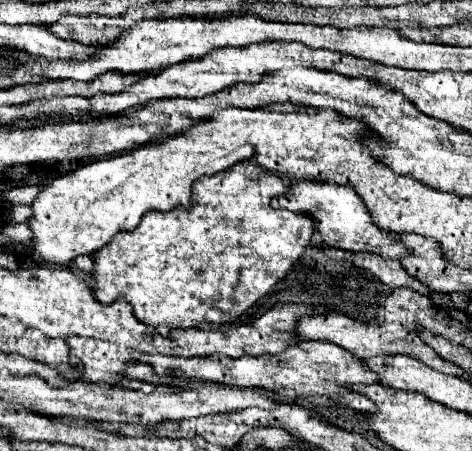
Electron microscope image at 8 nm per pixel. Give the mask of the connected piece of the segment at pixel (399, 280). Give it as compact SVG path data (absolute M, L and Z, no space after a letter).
M343 252L345 260L351 260L355 266L373 272L383 284L387 284L391 290L395 288L405 288L409 286L414 291L429 296L429 289L425 284L421 284L419 280L411 278L403 266L399 264L399 260L391 260L391 258L383 258L383 256L367 256L363 252Z

